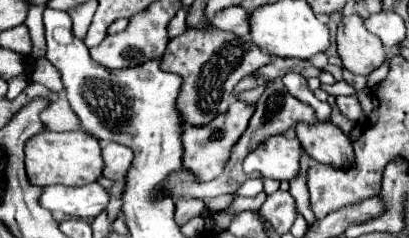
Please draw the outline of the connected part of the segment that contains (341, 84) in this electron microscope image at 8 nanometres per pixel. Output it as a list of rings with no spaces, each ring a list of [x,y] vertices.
[[[337,81],[332,85],[321,83],[320,87],[324,91],[326,91],[329,95],[334,95],[334,96],[339,96],[339,95],[347,96],[355,93],[354,88],[349,84],[347,84],[345,81]]]

